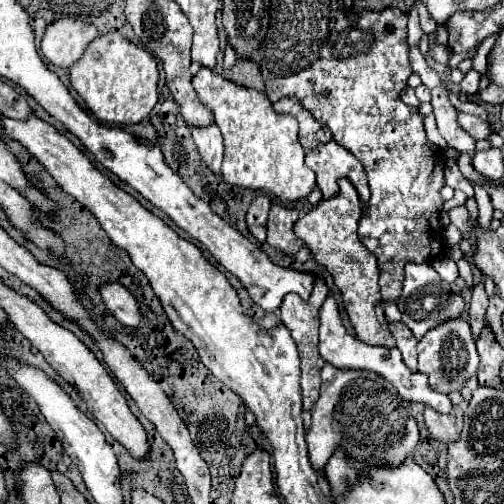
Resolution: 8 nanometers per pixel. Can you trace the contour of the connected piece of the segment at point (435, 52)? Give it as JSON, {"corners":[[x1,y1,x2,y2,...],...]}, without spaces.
{"corners":[[434,44,432,48,430,48,430,56,436,60,436,62,440,62,440,64,444,64,444,66,448,66,448,60,450,60,450,50,446,48,446,46,442,46,442,44]]}

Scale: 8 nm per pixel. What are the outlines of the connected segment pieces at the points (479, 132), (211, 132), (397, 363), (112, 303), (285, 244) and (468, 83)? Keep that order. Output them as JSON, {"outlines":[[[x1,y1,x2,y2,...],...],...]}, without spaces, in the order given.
{"outlines":[[[460,112,460,114,458,114,458,120,460,120,460,126,462,126,472,138,476,138,476,140,486,140,486,138,492,134,488,122,482,120,482,118,478,118,478,116]],[[210,124,206,128,192,128,192,136,196,140,196,146,202,154,202,160,212,168,214,174,220,174,220,164,222,164,222,134,216,124]],[[328,296,326,304,322,306,320,312,320,356,334,364,336,368,352,368,352,370,370,370,370,372,380,372,388,382,392,382,398,390,400,396,404,396,406,400,414,400,414,402,422,402,422,404,430,404,432,408,436,408,438,412,450,412,452,410,452,402,448,400,446,394,436,392,430,388,428,384,428,376,420,374,420,372,412,372,404,360,398,348,386,348,386,346,370,346,366,342,360,342,356,336,348,334,342,326,340,314,338,314,338,306,336,300,332,296]],[[116,282,102,284,100,294,102,294,106,308,112,312,112,316,116,316,116,320,120,320,124,326,140,324,136,298,122,284,116,284]],[[272,204,266,242,286,254,296,254,302,248,302,240,296,238,296,234,292,232,292,226,298,220,298,216,300,216,300,210,296,208]],[[470,70,460,83,461,91,466,95,474,96,478,92,480,79,481,76,477,71]]]}

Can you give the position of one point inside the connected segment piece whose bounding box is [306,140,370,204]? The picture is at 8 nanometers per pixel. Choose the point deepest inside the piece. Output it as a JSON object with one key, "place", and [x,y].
{"place":[330,162]}

